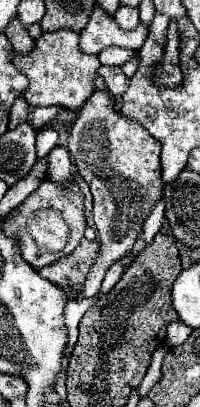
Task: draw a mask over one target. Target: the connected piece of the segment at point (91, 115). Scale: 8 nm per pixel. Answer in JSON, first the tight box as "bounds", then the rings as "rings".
{"bounds":[68,90,162,298],"rings":[[[96,90],[72,124],[68,150],[94,196],[94,226],[100,234],[100,254],[78,292],[78,298],[92,298],[100,292],[106,270],[134,246],[142,222],[162,196],[160,144],[140,124],[124,118],[104,90]]]}

